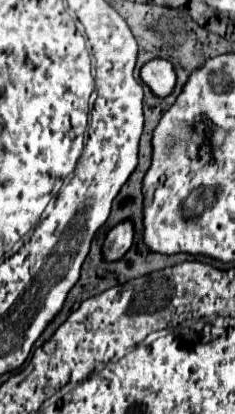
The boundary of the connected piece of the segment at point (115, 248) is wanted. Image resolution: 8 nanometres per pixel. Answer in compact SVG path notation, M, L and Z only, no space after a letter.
M123 220L121 224L117 224L113 230L109 230L105 244L103 244L103 254L109 262L119 260L133 242L133 222L131 220Z

